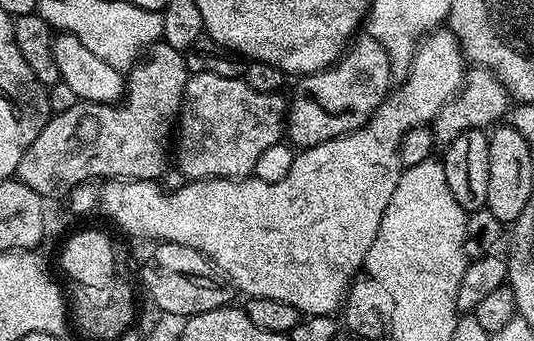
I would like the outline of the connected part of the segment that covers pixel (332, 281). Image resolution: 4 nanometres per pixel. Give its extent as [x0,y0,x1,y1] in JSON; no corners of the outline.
[99,29,467,317]

